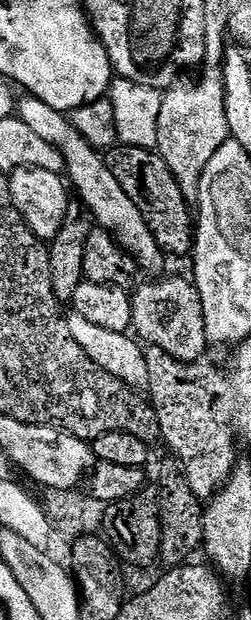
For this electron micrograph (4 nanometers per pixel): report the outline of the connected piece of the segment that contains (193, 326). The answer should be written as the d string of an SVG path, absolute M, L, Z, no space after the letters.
M169 276L166 280L153 280L141 289L138 287L133 296L133 328L146 345L162 348L171 354L171 358L191 364L206 355L205 348L208 349L210 343L201 317L201 299L197 286L188 279L185 280Z

